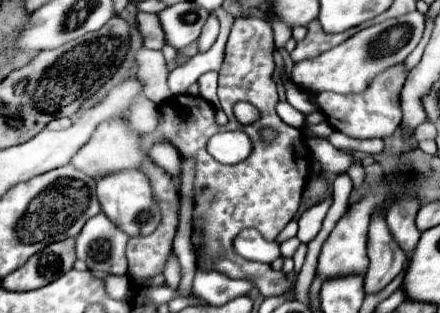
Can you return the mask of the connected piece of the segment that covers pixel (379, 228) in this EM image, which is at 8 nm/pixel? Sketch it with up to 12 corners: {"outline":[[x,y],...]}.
{"outline":[[384,213],[372,217],[366,295],[382,291],[406,265]]}

